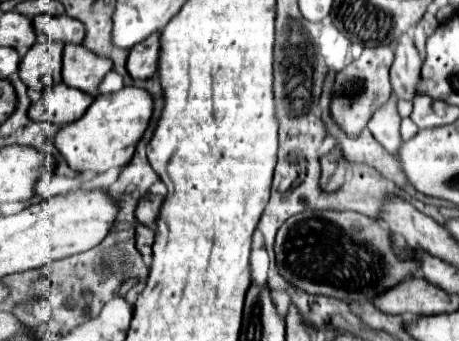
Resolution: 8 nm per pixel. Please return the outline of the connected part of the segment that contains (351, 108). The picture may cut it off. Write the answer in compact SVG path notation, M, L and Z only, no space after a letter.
M374 47L374 49L364 49L360 59L352 61L348 67L344 67L336 75L336 85L334 85L334 99L332 99L332 117L334 121L352 137L356 137L370 121L370 113L382 105L392 93L390 87L390 65L394 61L394 51L390 47Z

